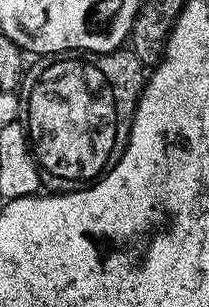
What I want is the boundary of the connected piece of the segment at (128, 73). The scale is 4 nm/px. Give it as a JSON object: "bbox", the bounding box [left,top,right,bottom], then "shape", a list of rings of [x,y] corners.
{"bbox":[66,48,144,190],"shape":[[[123,48],[121,50],[113,50],[107,54],[88,54],[86,53],[86,60],[92,60],[94,68],[94,82],[97,84],[98,89],[96,94],[104,94],[104,96],[96,96],[93,99],[94,106],[102,106],[102,114],[100,114],[100,120],[112,120],[108,122],[108,128],[114,128],[114,140],[112,140],[112,146],[110,150],[106,152],[98,173],[92,172],[92,175],[84,176],[83,178],[77,178],[66,184],[67,189],[77,190],[87,184],[93,183],[95,179],[106,173],[114,162],[124,152],[127,142],[130,141],[130,125],[134,119],[134,110],[138,106],[138,96],[142,92],[144,85],[144,67],[140,59],[131,52],[129,48]]]}

